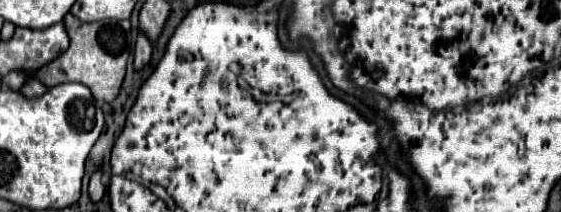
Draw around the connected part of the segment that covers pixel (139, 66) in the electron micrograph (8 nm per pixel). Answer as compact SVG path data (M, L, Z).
M139 34L137 46L135 46L135 62L133 62L135 70L137 72L143 70L143 66L147 66L149 60L151 60L151 42L143 34Z

